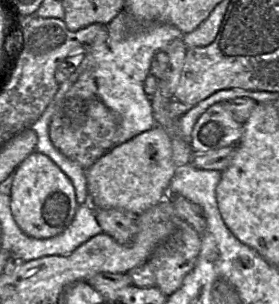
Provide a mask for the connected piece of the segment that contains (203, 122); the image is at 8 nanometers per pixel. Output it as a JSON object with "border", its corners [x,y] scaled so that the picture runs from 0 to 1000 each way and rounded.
{"border":[[[774,339],[703,398],[681,480],[695,507],[846,480],[864,457],[867,431],[871,408],[832,385],[806,355],[806,339]]]}

